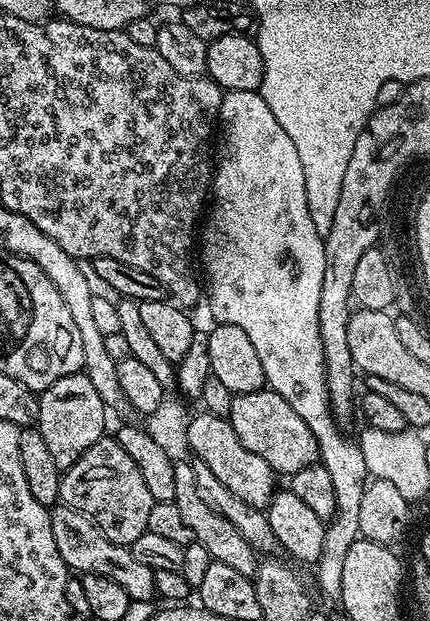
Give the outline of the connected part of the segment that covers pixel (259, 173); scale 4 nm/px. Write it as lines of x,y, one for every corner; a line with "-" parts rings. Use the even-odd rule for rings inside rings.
235,90
234,92
225,92
221,97
221,114
219,117
219,155
215,160
215,171
211,185
211,207
207,212
209,225
207,225
206,228
204,225
203,231
199,236
199,264
200,267
201,264
205,267
206,277
204,276
204,279
207,281
207,300
209,296
209,308
213,311
214,321
216,321
217,324
239,326
239,330
243,330
243,334
247,334
247,338
251,338
251,346
255,346
255,354
259,354
259,362
263,362
263,374
265,375
266,385
268,385
272,391
278,392
278,394
291,405
291,410
295,410
295,414
299,414
299,418
303,418
303,422
307,422
307,426
311,426
311,434
315,434
317,444
321,447
319,463
325,467
327,474
331,474
331,483
335,486
335,506
337,507
337,512
333,515
333,519
328,521
325,525
323,554
317,559
315,571
317,571
318,586
321,587
327,595
337,598
340,597
341,594
343,562
347,559
347,550
351,550
351,546
361,536
361,531
359,530
359,505
363,502
365,485
370,479
370,474
367,470
367,462
363,462
360,443
358,443
356,439
348,440
348,438
341,433
342,425
339,423
337,417
333,415
333,410
329,406
329,391
327,390
325,359
323,358
323,342
319,334
319,290
323,290
325,242
323,237
319,234
315,222
311,222
311,214
307,210
308,194
305,183
303,182
303,162
301,161
301,155
295,150
295,142
291,138
287,138
285,125
276,120
275,114
271,114
271,106
267,106
267,102
261,96
260,91

